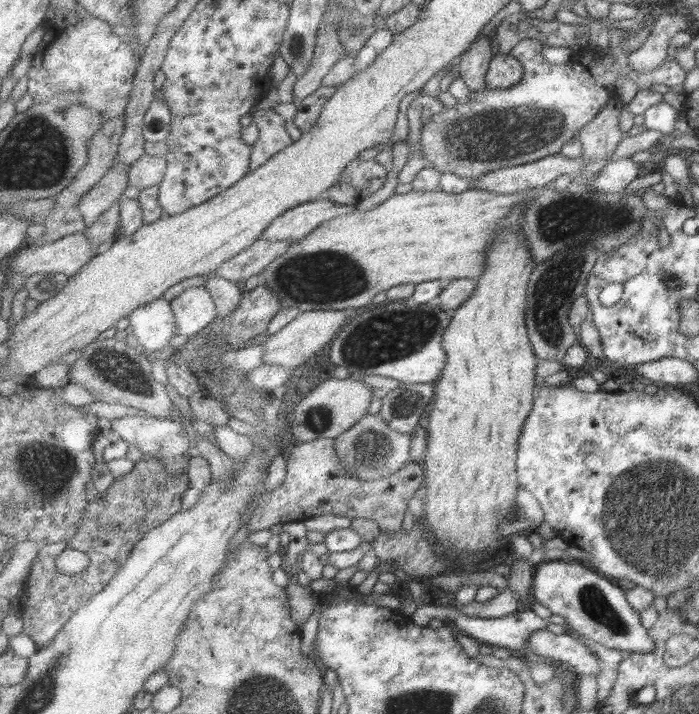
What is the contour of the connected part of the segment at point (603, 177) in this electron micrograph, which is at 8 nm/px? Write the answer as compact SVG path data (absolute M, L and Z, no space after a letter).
M630 158L609 161L587 185L591 191L620 192L629 182L637 178L637 168L637 163Z

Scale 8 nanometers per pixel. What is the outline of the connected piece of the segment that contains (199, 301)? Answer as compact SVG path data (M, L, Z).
M206 286L188 288L171 300L177 320L177 332L194 336L218 318L218 305Z

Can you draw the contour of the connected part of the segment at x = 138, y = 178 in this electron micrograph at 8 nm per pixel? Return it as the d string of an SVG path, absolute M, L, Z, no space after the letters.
M145 154L129 170L131 181L129 185L142 190L151 186L160 185L168 171L168 162L165 157L158 157L153 154Z

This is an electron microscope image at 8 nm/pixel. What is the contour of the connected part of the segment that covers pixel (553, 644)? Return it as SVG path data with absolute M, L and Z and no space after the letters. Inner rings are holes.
M547 629L535 630L527 645L534 654L563 662L578 674L585 672L585 676L596 677L602 664L581 638L570 631L553 634Z

